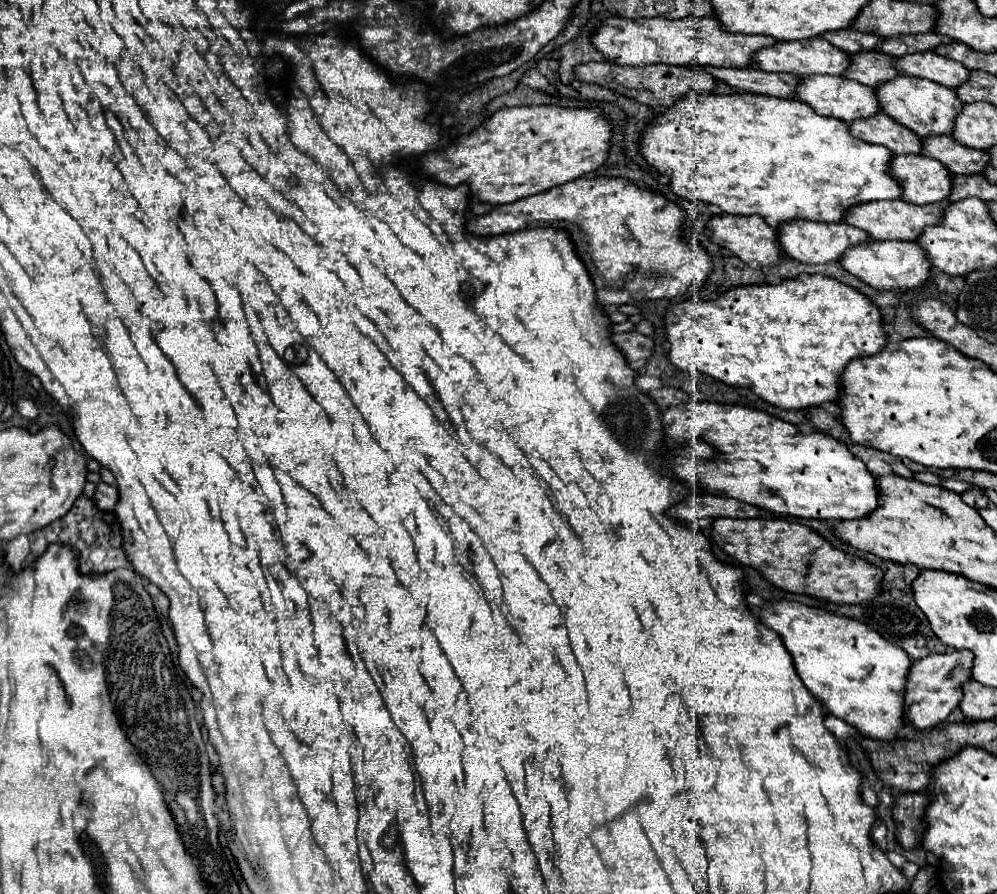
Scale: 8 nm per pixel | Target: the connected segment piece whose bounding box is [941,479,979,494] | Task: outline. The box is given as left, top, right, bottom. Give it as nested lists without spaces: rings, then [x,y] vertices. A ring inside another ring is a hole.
[[[942,479],[942,484],[941,486],[943,488],[955,491],[958,494],[962,494],[963,492],[965,492],[966,490],[970,489],[970,488],[978,488],[977,486],[971,484],[971,483],[967,483],[961,480],[954,480],[954,479]]]

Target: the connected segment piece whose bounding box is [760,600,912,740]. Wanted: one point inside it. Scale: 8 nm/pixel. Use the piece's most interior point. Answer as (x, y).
(856, 674)

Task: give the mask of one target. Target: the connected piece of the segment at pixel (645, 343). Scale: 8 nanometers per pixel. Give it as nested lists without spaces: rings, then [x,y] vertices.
[[[632,330],[632,332],[622,332],[622,334],[612,334],[612,342],[618,346],[618,350],[624,354],[626,362],[634,360],[648,360],[654,352],[654,342],[652,338]]]

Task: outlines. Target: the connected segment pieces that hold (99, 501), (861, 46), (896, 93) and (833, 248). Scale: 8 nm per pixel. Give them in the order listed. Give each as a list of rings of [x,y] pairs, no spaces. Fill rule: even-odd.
[[[100,482],[96,484],[96,492],[94,492],[94,502],[100,510],[112,510],[118,502],[118,490],[116,486],[110,486],[106,482]]]
[[[844,28],[842,32],[828,32],[822,38],[828,40],[830,44],[834,44],[836,48],[848,52],[848,54],[858,54],[858,52],[864,52],[864,50],[874,50],[874,46],[880,42],[878,36],[862,34],[862,32],[856,32],[852,28]]]
[[[898,76],[898,80],[890,80],[890,84],[880,84],[876,90],[878,106],[882,108],[882,114],[890,116],[900,126],[906,126],[920,138],[926,136],[938,136],[938,134],[950,134],[954,126],[954,116],[960,112],[962,102],[956,96],[954,90],[940,86],[930,80],[914,78],[914,76]]]
[[[790,220],[790,224],[782,224],[782,228],[776,228],[776,240],[780,250],[788,258],[806,264],[826,264],[826,262],[836,262],[846,248],[852,248],[870,238],[864,230],[858,230],[848,224],[818,224],[812,220]]]

